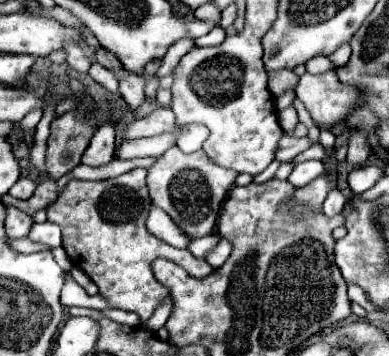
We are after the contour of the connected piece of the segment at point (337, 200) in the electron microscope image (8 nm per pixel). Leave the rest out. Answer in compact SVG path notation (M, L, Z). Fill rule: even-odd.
M335 188L335 190L331 190L329 194L327 194L327 198L325 198L325 202L323 202L323 206L321 206L321 210L323 210L323 214L325 216L337 216L337 214L341 214L341 210L343 210L343 206L345 206L345 196Z

